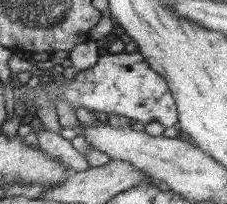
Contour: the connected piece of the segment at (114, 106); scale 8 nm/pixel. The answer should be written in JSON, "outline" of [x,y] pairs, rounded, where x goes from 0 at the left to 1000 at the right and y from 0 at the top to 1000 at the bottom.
{"outline":[[[608,250],[555,260],[471,260],[436,275],[427,309],[405,333],[357,343],[313,392],[295,387],[291,417],[242,412],[220,397],[207,417],[211,471],[229,505],[242,461],[330,544],[339,520],[366,520],[392,544],[419,539],[454,559],[546,569],[568,588],[612,588],[626,613],[652,598],[692,598],[722,627],[775,623],[784,598],[780,515],[749,451],[731,387],[661,338]]]}

